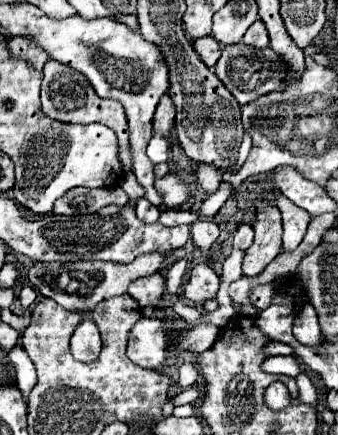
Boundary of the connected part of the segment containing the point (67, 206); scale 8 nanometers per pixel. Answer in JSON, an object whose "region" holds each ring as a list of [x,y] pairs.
{"region":[[[121,186],[115,188],[71,188],[65,196],[61,196],[55,202],[53,212],[65,214],[65,216],[81,216],[81,214],[93,214],[99,208],[107,204],[125,206],[129,202],[129,196]]]}

